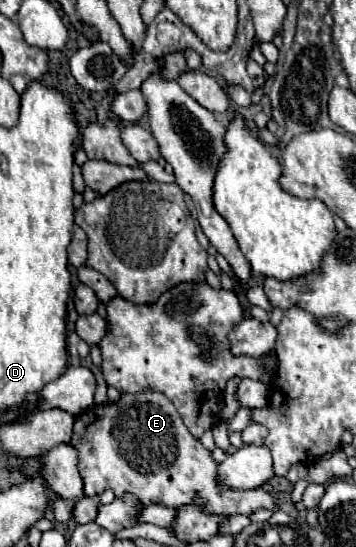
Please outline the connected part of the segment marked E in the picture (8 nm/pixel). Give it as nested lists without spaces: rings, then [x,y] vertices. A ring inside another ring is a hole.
[[[139,391],[135,395],[123,393],[119,401],[115,403],[103,403],[93,405],[87,411],[83,411],[75,419],[73,437],[69,441],[79,453],[79,473],[83,479],[83,495],[93,497],[101,495],[105,489],[111,489],[117,499],[121,499],[125,493],[139,495],[139,503],[143,505],[165,505],[165,507],[181,507],[189,501],[199,501],[207,513],[245,513],[251,515],[259,509],[273,509],[275,497],[267,493],[265,489],[251,489],[251,491],[239,491],[233,487],[219,487],[215,483],[215,471],[219,471],[219,463],[213,459],[211,451],[201,445],[197,437],[193,437],[179,413],[175,411],[175,405],[159,391]]]

